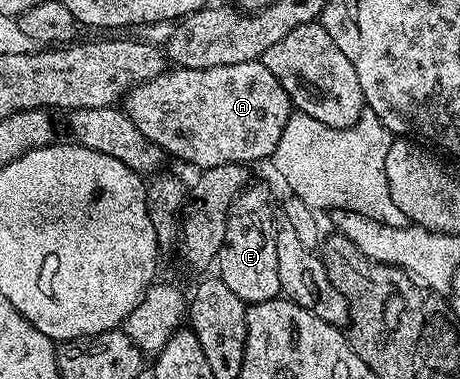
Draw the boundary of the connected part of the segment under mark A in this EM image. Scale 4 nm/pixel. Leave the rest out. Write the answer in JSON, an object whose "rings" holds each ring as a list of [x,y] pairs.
{"rings":[[[262,60],[237,63],[233,66],[209,67],[207,70],[168,68],[166,73],[157,75],[157,79],[149,79],[145,83],[131,88],[121,102],[121,108],[129,119],[133,119],[133,127],[137,127],[137,131],[141,131],[141,135],[145,135],[145,139],[149,139],[157,148],[162,149],[164,154],[171,156],[172,153],[173,156],[180,157],[181,160],[188,161],[191,165],[196,165],[196,170],[199,171],[212,169],[218,165],[246,166],[247,161],[265,160],[266,162],[277,147],[278,140],[281,139],[281,133],[293,112],[293,106],[285,87],[281,87],[281,83],[277,83],[277,75],[273,75],[273,71],[269,71],[269,67],[265,67]]]}

